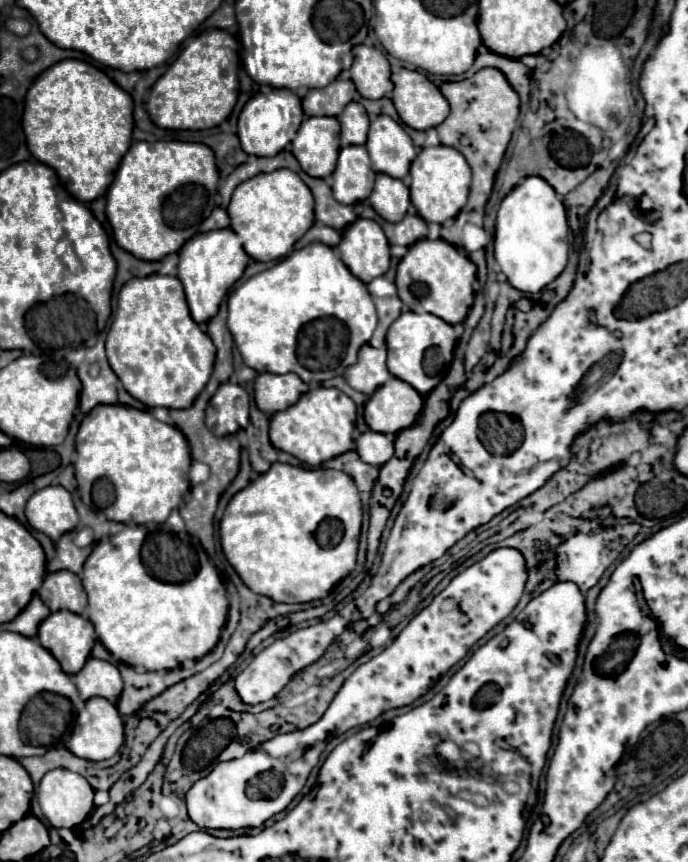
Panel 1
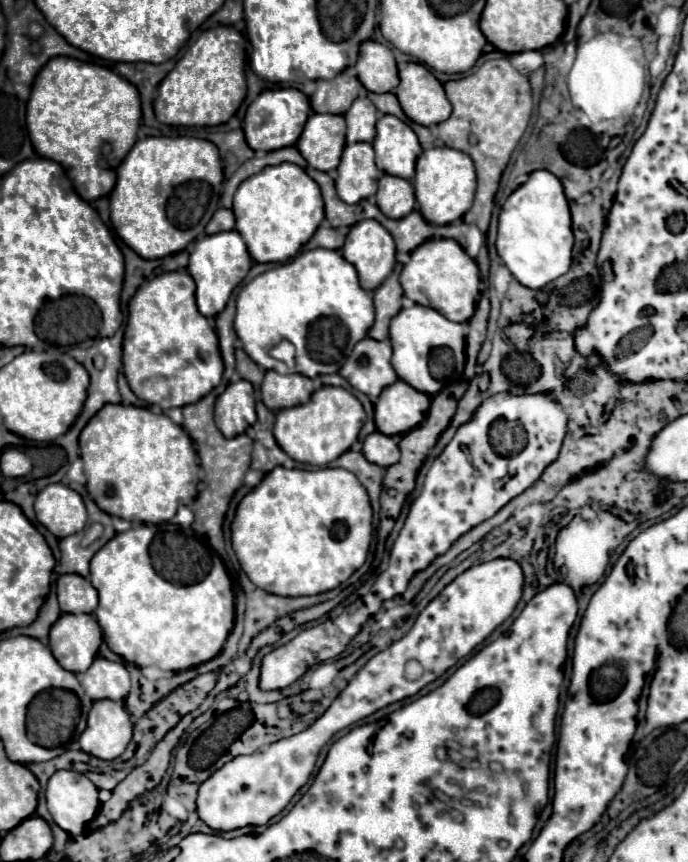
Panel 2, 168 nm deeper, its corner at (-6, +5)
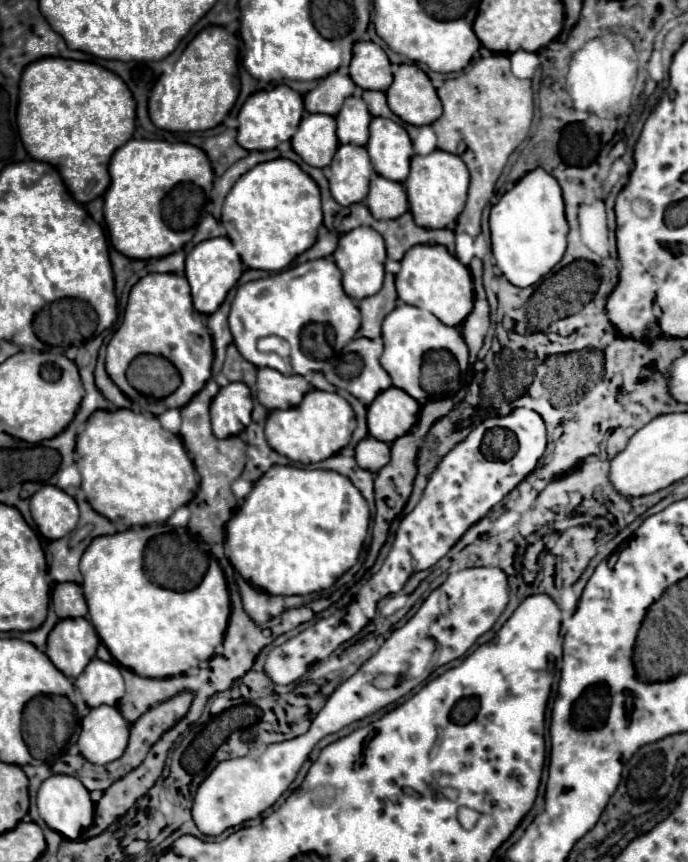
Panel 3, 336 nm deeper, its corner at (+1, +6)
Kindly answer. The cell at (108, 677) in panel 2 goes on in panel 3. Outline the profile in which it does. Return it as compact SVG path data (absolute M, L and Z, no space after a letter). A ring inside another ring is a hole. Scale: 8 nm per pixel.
M100 658L90 660L84 672L74 678L78 692L82 694L88 706L116 706L118 700L124 696L124 678L120 668L112 662L104 662Z

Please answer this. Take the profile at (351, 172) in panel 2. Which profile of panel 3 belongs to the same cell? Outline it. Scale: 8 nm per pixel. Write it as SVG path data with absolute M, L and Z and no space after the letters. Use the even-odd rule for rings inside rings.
M340 144L329 168L330 192L338 204L350 206L366 198L374 170L364 146Z

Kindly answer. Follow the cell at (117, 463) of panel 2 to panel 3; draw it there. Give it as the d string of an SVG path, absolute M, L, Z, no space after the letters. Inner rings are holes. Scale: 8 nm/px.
M124 408L114 412L96 410L86 420L82 434L76 438L76 466L82 474L82 490L90 506L108 520L120 522L124 526L148 526L154 522L166 522L170 514L176 508L188 504L198 490L198 476L182 446L182 440L172 432L166 432L164 438L164 430L156 416L144 416Z

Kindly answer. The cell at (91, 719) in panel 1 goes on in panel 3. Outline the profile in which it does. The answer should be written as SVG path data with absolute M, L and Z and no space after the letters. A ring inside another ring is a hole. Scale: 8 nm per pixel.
M98 706L82 718L78 736L80 754L92 764L108 764L118 760L128 744L130 724L116 706Z

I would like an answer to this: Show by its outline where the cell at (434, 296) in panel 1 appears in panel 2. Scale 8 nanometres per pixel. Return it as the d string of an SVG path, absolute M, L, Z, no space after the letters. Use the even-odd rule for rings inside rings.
M429 239L411 253L411 261L401 271L401 287L412 301L433 307L451 321L469 321L481 292L477 263L453 239ZM405 289L405 291L404 291Z

